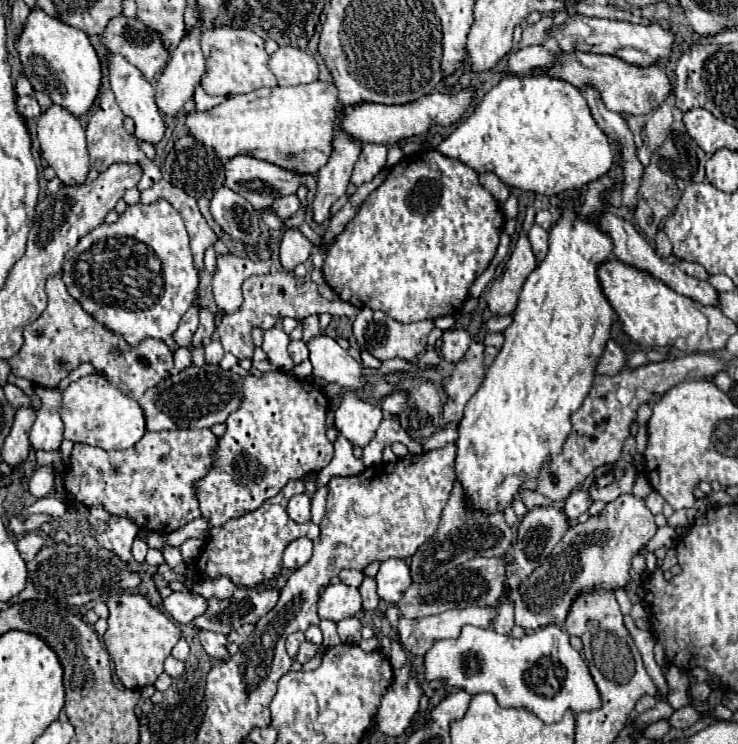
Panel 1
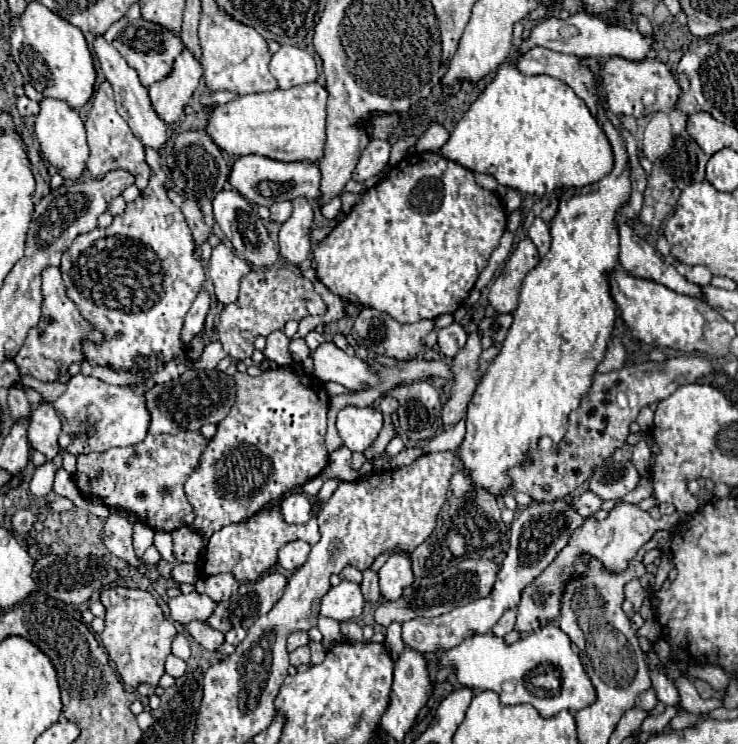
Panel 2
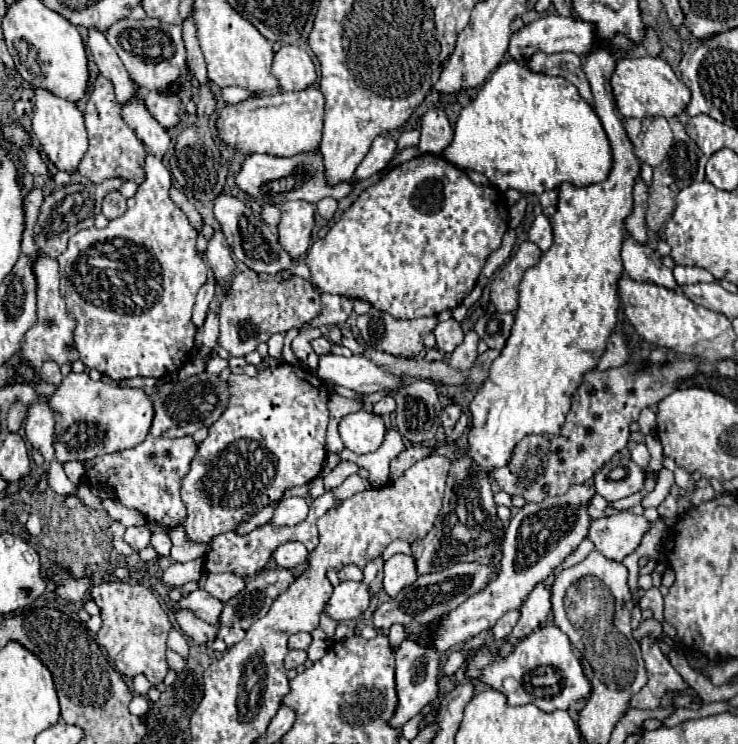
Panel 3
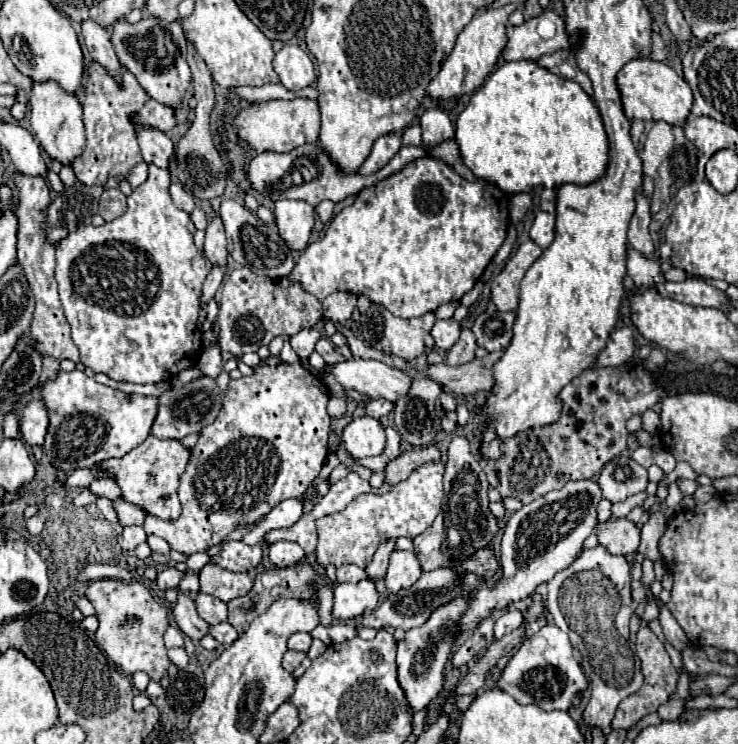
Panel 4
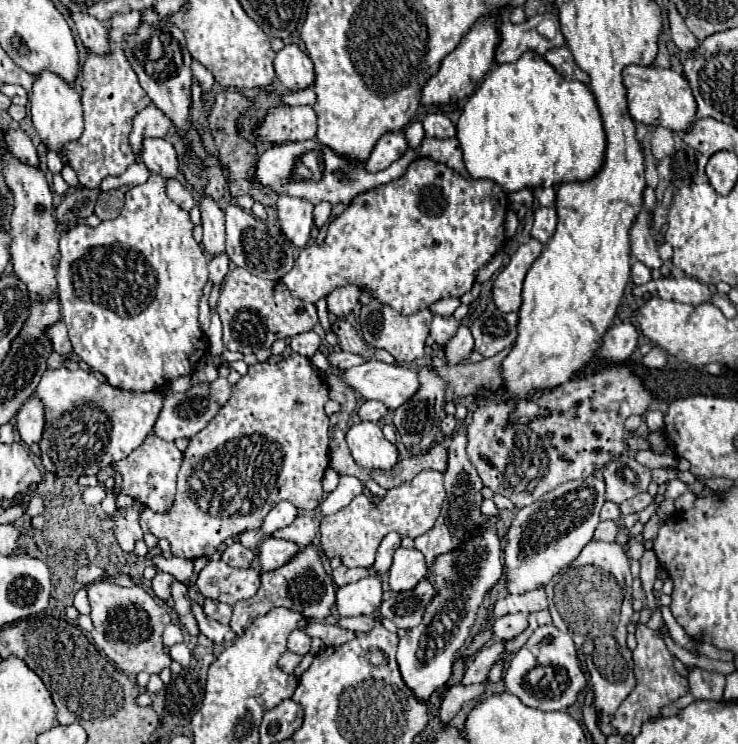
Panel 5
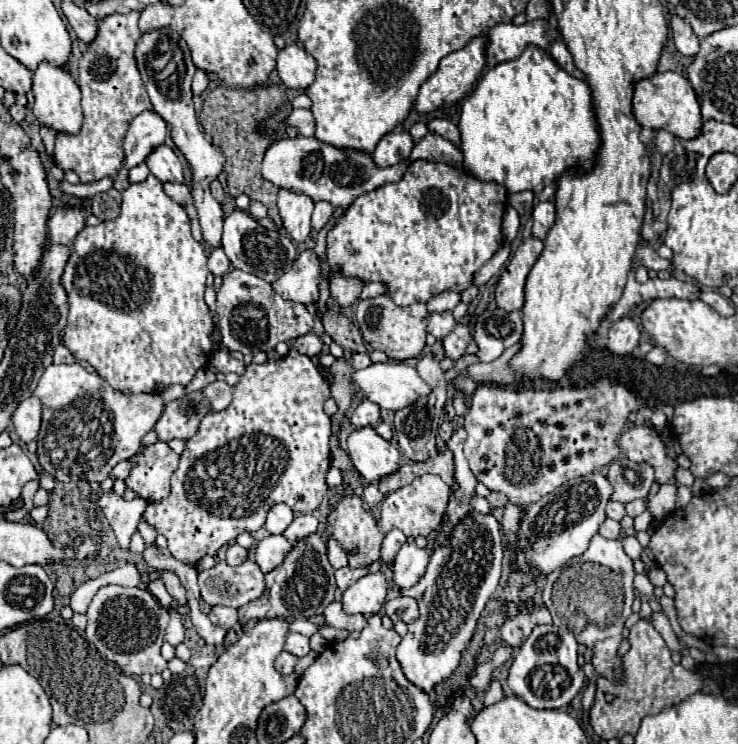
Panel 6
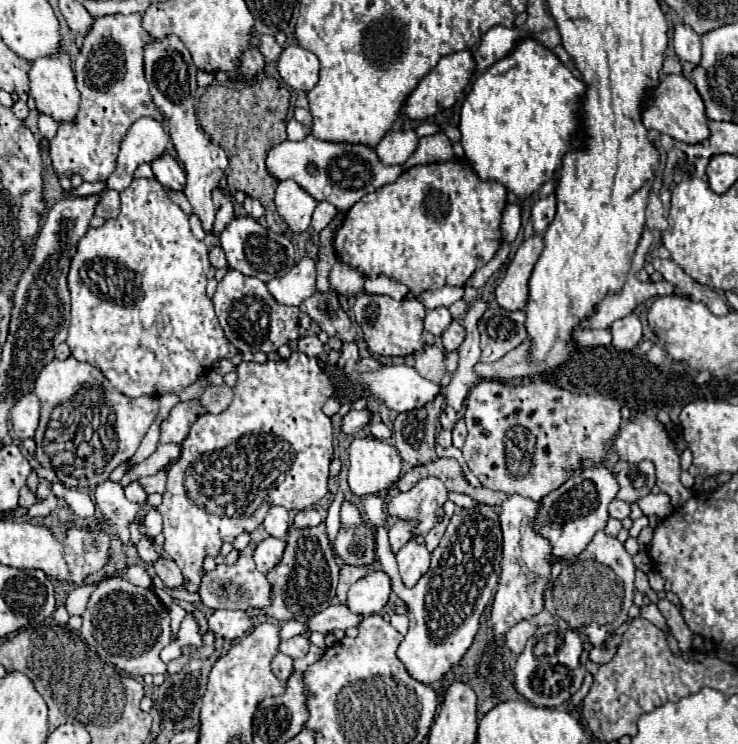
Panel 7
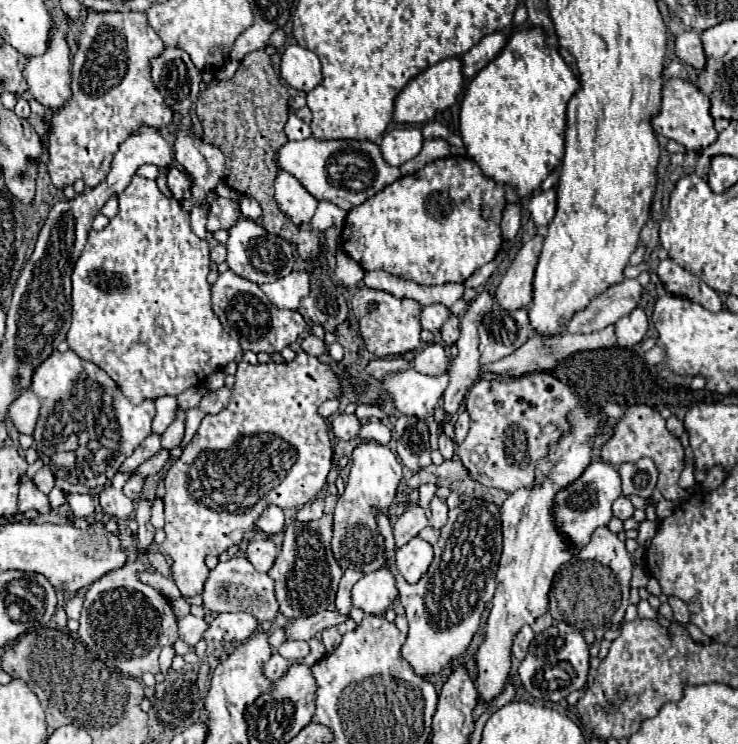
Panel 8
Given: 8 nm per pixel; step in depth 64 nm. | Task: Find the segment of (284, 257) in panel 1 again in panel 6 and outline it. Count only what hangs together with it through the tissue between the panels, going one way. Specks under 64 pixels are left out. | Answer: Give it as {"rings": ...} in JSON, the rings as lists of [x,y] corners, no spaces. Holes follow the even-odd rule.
{"rings":[[[280,190],[278,194],[278,210],[284,224],[284,230],[294,242],[304,242],[310,234],[310,216],[314,210],[314,202],[308,196],[294,194],[288,190]]]}

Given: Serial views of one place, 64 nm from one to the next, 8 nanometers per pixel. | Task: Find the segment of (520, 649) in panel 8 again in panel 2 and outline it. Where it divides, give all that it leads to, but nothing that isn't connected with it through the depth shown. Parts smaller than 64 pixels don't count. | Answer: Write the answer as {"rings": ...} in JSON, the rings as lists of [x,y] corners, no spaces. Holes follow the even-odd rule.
{"rings":[[[510,608],[502,614],[502,618],[496,622],[496,626],[492,628],[492,632],[496,636],[506,636],[510,630],[514,630],[514,622],[516,622],[516,610]]]}

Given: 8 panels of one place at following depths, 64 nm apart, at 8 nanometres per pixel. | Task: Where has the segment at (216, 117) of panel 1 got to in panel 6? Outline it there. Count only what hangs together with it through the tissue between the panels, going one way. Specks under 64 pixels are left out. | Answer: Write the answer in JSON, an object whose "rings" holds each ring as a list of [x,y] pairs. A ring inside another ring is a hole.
{"rings":[[[292,110],[286,118],[284,118],[286,126],[292,126],[298,130],[298,136],[314,136],[314,116],[310,110]]]}

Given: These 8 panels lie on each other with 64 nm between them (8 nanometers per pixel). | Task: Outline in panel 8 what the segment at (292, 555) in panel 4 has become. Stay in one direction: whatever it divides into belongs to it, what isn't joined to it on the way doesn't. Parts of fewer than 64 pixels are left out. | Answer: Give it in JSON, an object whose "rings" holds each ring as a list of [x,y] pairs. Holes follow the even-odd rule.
{"rings":[[[266,538],[266,540],[252,540],[248,542],[246,548],[246,558],[254,564],[254,568],[258,572],[268,572],[276,560],[280,552],[280,546],[274,544],[274,540]]]}

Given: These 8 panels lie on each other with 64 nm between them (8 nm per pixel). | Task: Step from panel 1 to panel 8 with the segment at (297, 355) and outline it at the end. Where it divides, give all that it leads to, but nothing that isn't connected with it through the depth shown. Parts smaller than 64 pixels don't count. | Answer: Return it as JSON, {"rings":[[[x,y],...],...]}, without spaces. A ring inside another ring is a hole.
{"rings":[[[314,334],[306,336],[300,346],[302,346],[302,350],[304,350],[306,354],[310,354],[310,356],[322,356],[322,354],[326,352],[326,344],[324,344],[318,336],[314,336]]]}

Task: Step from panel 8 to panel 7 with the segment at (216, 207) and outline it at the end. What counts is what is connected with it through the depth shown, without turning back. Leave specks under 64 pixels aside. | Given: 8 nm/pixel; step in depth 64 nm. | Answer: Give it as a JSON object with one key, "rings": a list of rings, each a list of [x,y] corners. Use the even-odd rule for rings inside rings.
{"rings":[[[214,190],[212,192],[212,200],[218,206],[218,214],[216,214],[213,234],[219,235],[228,225],[228,222],[234,218],[234,206],[230,202],[230,198],[222,192],[222,190]]]}

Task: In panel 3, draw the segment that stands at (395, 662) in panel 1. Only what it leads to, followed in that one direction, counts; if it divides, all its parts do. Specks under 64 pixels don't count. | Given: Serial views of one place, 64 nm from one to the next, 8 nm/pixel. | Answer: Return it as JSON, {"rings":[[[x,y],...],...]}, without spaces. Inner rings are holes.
{"rings":[[[400,624],[390,626],[390,630],[388,630],[388,640],[390,640],[392,650],[398,650],[398,644],[402,644],[404,638],[406,638],[406,636],[404,636],[404,626],[400,626]]]}

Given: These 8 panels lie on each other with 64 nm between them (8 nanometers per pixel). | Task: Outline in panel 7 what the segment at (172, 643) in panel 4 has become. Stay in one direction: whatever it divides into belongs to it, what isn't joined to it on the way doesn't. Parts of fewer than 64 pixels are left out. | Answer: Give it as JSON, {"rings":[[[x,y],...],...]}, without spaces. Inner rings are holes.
{"rings":[[[172,604],[172,606],[168,608],[168,612],[170,612],[170,628],[172,628],[172,632],[174,632],[174,640],[178,640],[178,628],[180,628],[180,624],[182,624],[184,616],[186,616],[186,610],[180,608],[178,604]]]}

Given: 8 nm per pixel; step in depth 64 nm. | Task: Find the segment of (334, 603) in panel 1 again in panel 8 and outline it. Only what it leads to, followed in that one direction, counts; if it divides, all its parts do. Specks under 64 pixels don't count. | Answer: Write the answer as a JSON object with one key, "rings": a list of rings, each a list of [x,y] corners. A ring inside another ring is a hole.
{"rings":[[[380,568],[360,578],[352,588],[352,606],[364,610],[364,614],[384,614],[398,596],[394,588],[394,576],[390,570]]]}

